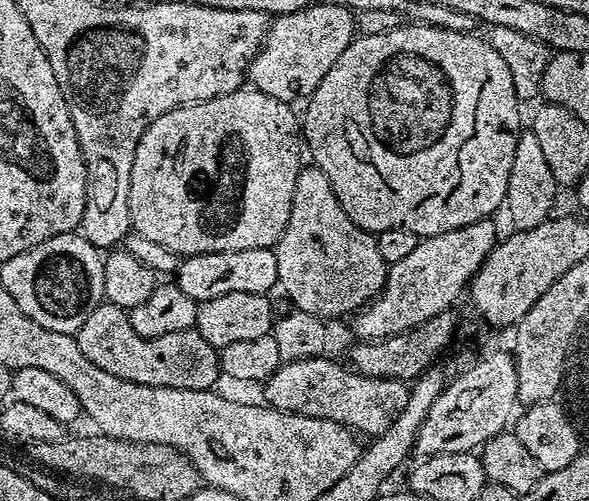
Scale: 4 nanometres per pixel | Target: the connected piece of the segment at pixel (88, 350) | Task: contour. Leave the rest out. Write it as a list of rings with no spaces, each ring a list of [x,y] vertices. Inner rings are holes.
[[[98,303],[76,334],[79,351],[94,365],[136,385],[168,389],[213,389],[219,378],[219,353],[192,328],[158,338],[141,338],[132,330],[129,314],[117,305]]]

